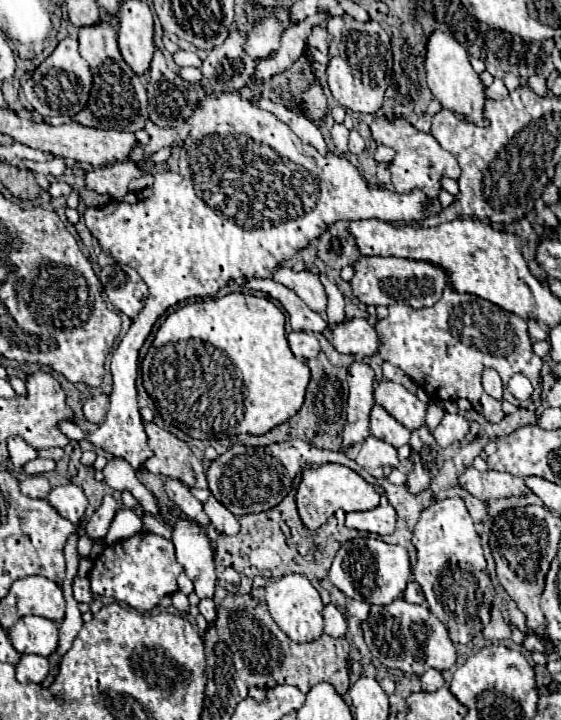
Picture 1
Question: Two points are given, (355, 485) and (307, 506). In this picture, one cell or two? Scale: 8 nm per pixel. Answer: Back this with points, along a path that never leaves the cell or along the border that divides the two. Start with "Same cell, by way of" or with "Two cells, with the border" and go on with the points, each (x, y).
Same cell, by way of (311, 504)

